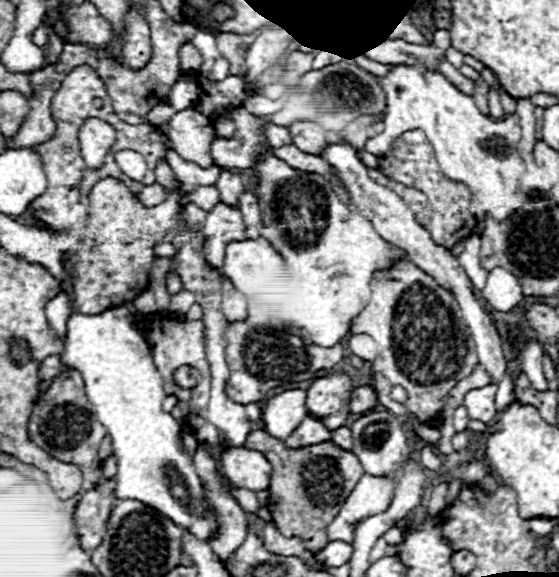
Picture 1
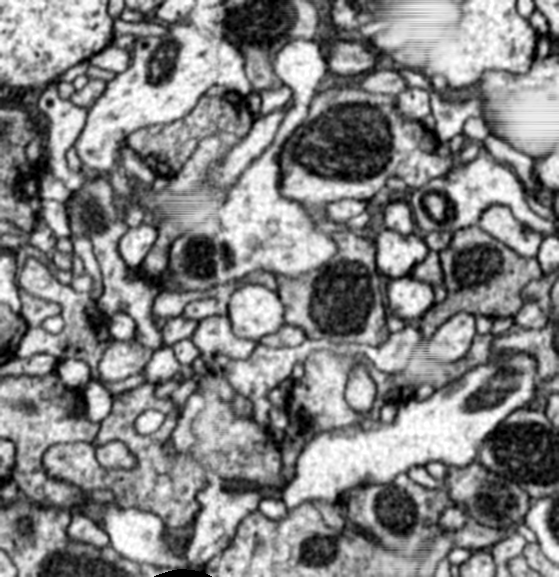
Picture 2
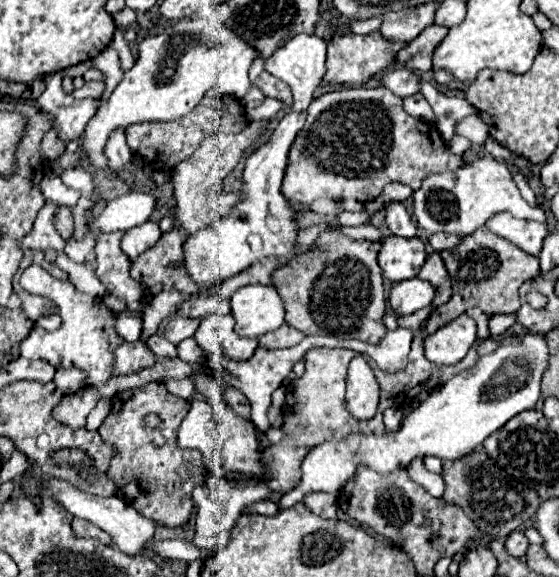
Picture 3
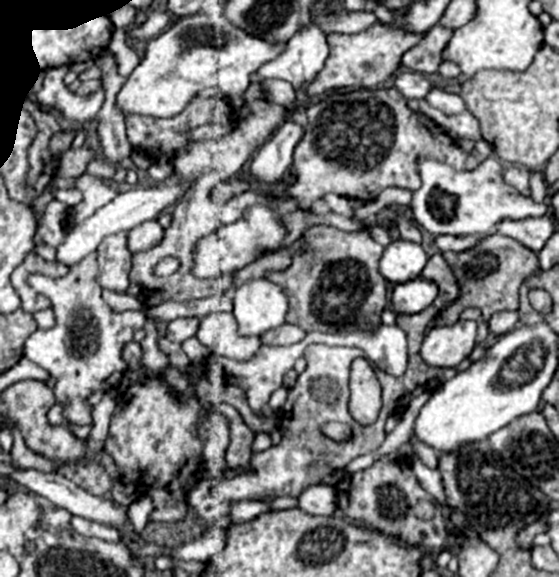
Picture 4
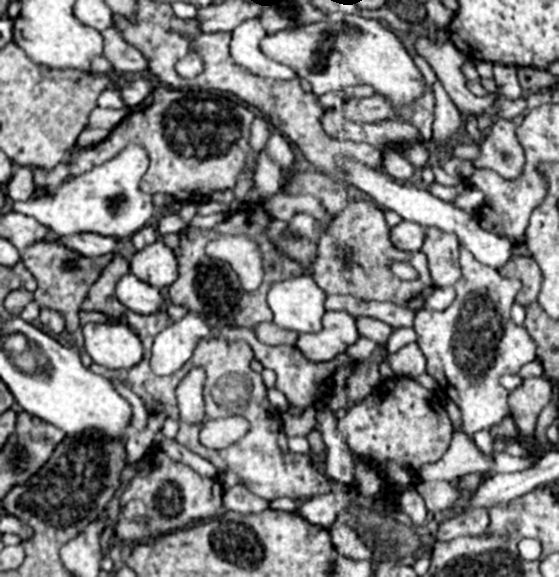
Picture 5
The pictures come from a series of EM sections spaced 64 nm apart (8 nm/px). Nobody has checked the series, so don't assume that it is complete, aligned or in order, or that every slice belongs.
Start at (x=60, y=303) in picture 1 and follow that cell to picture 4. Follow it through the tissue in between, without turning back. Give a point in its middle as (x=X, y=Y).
(x=241, y=511)

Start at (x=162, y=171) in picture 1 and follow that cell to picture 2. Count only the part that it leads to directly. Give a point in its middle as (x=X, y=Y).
(x=164, y=391)

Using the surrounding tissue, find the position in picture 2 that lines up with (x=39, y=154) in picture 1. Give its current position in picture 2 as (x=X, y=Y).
(x=123, y=516)

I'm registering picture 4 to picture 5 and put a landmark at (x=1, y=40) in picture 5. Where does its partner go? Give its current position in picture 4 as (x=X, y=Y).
(x=557, y=40)

